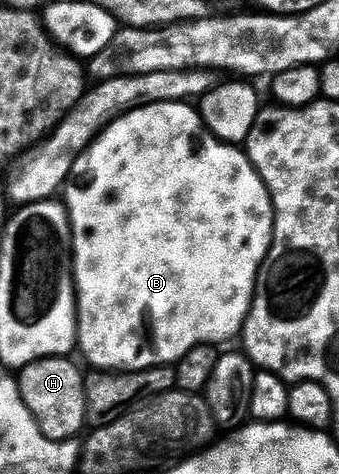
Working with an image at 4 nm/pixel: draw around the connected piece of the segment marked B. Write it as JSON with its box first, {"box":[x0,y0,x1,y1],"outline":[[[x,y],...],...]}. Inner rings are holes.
{"box":[64,101,274,371],"outline":[[[183,101],[154,102],[151,105],[140,105],[131,108],[129,112],[122,113],[117,116],[113,122],[102,132],[98,134],[93,142],[79,154],[74,165],[71,167],[69,180],[64,186],[64,194],[66,193],[66,207],[70,211],[70,222],[68,228],[72,234],[72,246],[74,245],[74,278],[72,284],[76,290],[76,316],[78,318],[78,335],[76,338],[77,348],[82,349],[82,353],[86,356],[86,361],[98,371],[137,371],[140,369],[155,369],[158,365],[173,366],[182,360],[184,355],[188,355],[188,351],[192,351],[201,345],[217,346],[218,341],[230,341],[239,336],[242,327],[249,314],[250,305],[253,303],[254,291],[257,287],[258,274],[262,271],[262,264],[266,261],[266,256],[270,253],[270,248],[274,242],[274,201],[270,198],[270,188],[262,181],[262,177],[254,170],[254,165],[250,162],[249,157],[239,146],[229,145],[228,142],[222,141],[221,138],[214,136],[206,127],[205,121],[202,120],[202,114],[197,108],[194,109],[193,104]]]}

